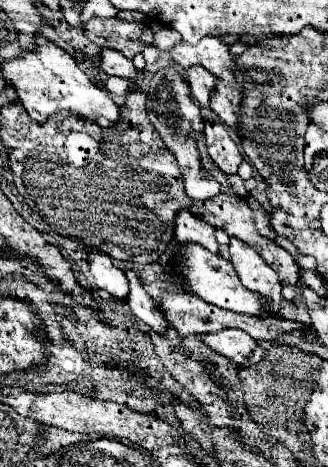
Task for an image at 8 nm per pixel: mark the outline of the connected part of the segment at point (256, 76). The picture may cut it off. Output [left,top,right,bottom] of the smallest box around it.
[171,37,271,87]

